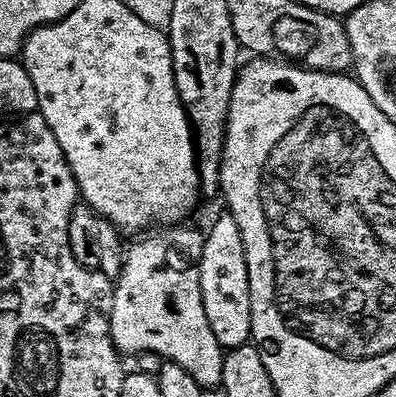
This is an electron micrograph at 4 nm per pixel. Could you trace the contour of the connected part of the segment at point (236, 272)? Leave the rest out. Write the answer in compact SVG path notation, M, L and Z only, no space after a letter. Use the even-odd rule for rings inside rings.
M222 213L211 223L211 228L206 228L203 236L203 252L201 253L201 261L199 262L199 280L201 281L201 297L205 305L205 317L209 317L209 329L213 329L217 341L224 349L240 347L245 342L248 342L251 337L251 298L249 297L249 269L245 261L245 245L241 241L241 229L237 229L237 221L229 213Z

